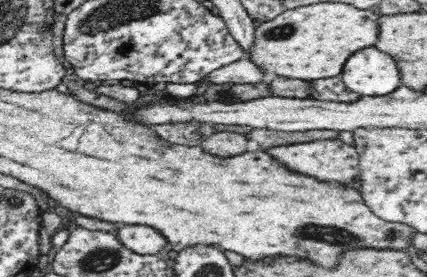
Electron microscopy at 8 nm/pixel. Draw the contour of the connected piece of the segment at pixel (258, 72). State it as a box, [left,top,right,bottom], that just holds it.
[208,58,264,84]

